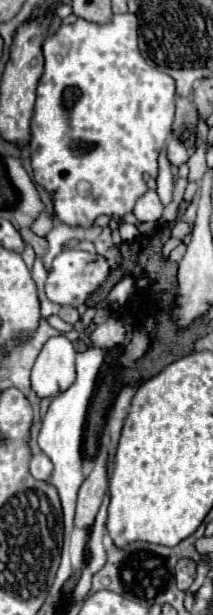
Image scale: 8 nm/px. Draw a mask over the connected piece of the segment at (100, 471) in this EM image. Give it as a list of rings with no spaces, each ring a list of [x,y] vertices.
[[[99,452],[95,458],[93,472],[85,478],[79,488],[75,526],[89,530],[101,506],[103,494],[107,492],[107,452]]]

